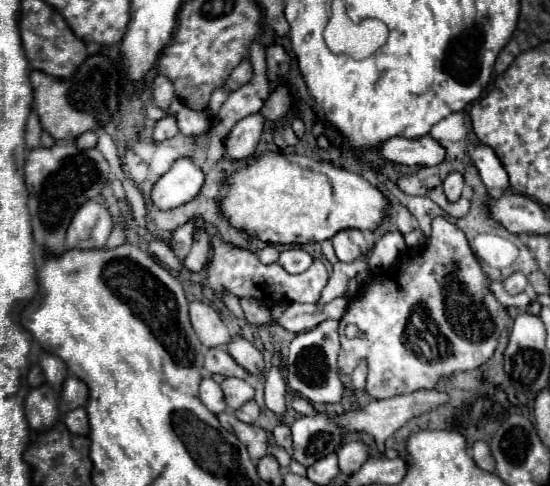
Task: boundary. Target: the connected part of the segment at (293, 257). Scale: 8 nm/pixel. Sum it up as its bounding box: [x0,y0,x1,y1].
[278,248,312,274]

